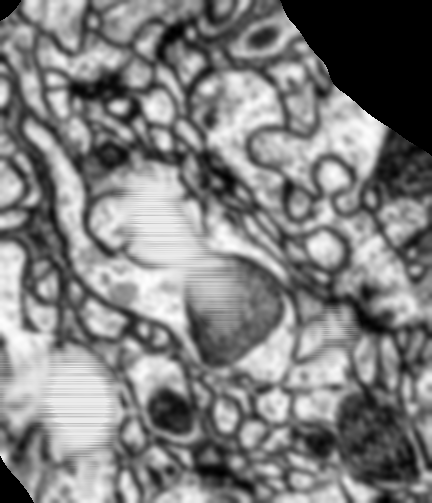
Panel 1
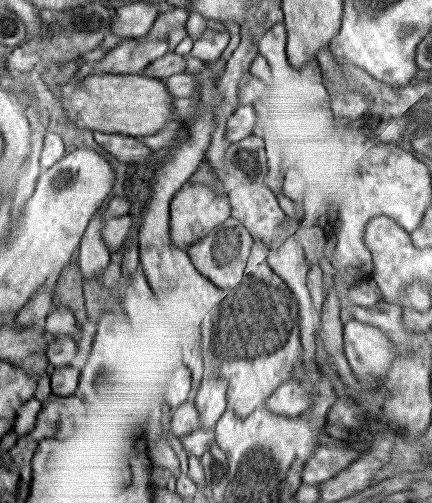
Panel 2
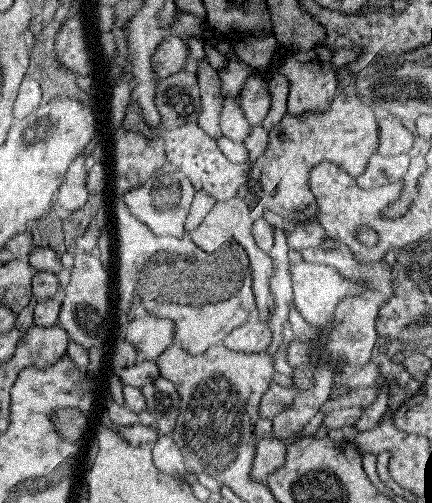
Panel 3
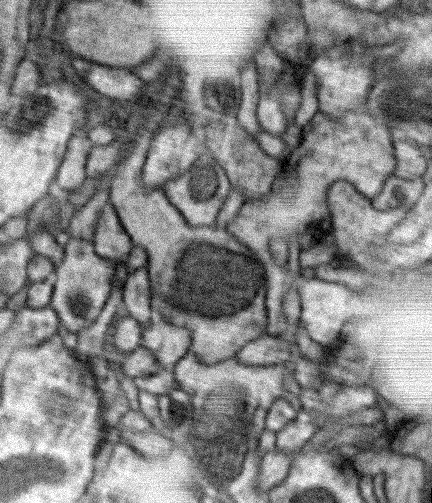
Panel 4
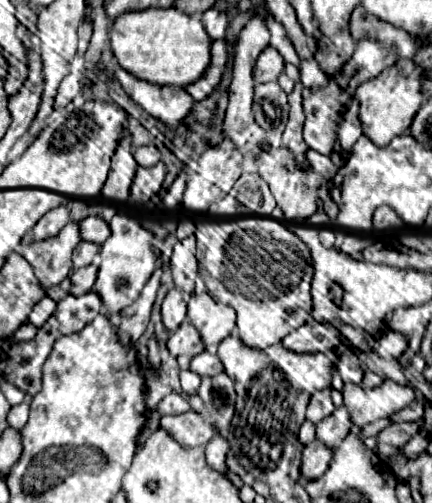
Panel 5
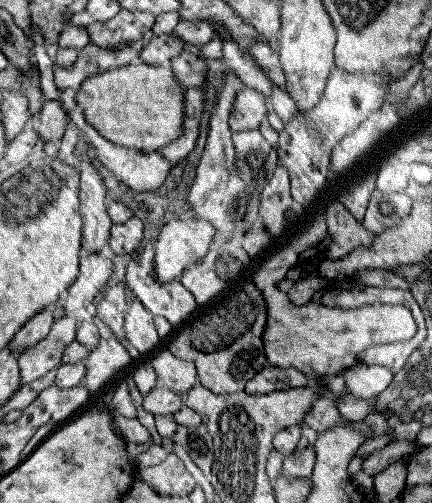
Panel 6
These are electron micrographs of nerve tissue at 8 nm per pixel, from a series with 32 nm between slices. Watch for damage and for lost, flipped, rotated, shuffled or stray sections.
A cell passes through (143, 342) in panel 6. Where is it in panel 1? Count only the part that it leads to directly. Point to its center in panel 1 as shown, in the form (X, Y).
(100, 320)

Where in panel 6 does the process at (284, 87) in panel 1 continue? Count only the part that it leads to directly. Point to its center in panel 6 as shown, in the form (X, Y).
(390, 181)

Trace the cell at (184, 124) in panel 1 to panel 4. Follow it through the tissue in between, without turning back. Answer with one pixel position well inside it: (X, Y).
(292, 138)

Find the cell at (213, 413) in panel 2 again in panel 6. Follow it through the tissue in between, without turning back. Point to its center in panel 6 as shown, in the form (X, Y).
(179, 376)

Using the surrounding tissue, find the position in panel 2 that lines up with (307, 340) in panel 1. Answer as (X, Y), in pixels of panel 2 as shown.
(283, 398)

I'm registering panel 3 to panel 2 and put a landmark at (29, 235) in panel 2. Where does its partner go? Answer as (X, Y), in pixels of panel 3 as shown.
(5, 182)

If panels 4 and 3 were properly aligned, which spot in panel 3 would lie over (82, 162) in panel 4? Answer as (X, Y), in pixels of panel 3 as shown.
(85, 179)

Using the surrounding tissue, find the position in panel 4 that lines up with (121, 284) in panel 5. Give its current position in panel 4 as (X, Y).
(77, 306)

